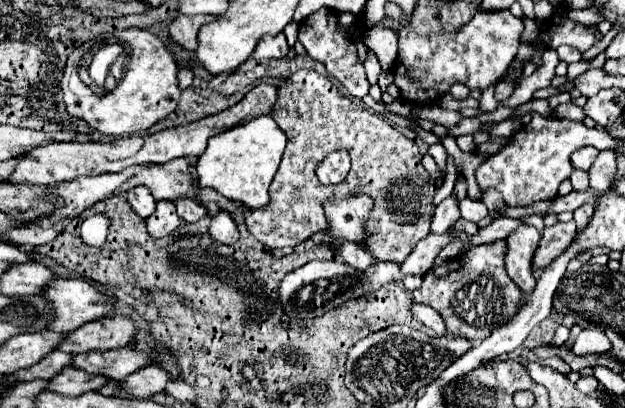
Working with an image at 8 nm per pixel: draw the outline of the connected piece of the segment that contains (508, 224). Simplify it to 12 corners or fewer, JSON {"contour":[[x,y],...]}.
{"contour":[[492,219],[470,235],[470,245],[506,239],[510,229],[522,225],[518,219]]}

